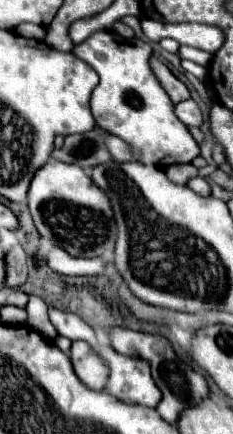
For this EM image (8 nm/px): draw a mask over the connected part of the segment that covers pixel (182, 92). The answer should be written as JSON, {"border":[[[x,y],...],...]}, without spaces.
{"border":[[[152,58],[152,70],[154,70],[154,74],[158,76],[158,80],[162,82],[164,90],[168,90],[168,96],[172,98],[174,104],[190,98],[190,90],[184,86],[184,82],[180,82],[180,80],[168,70],[166,64],[162,64],[160,60]]]}

